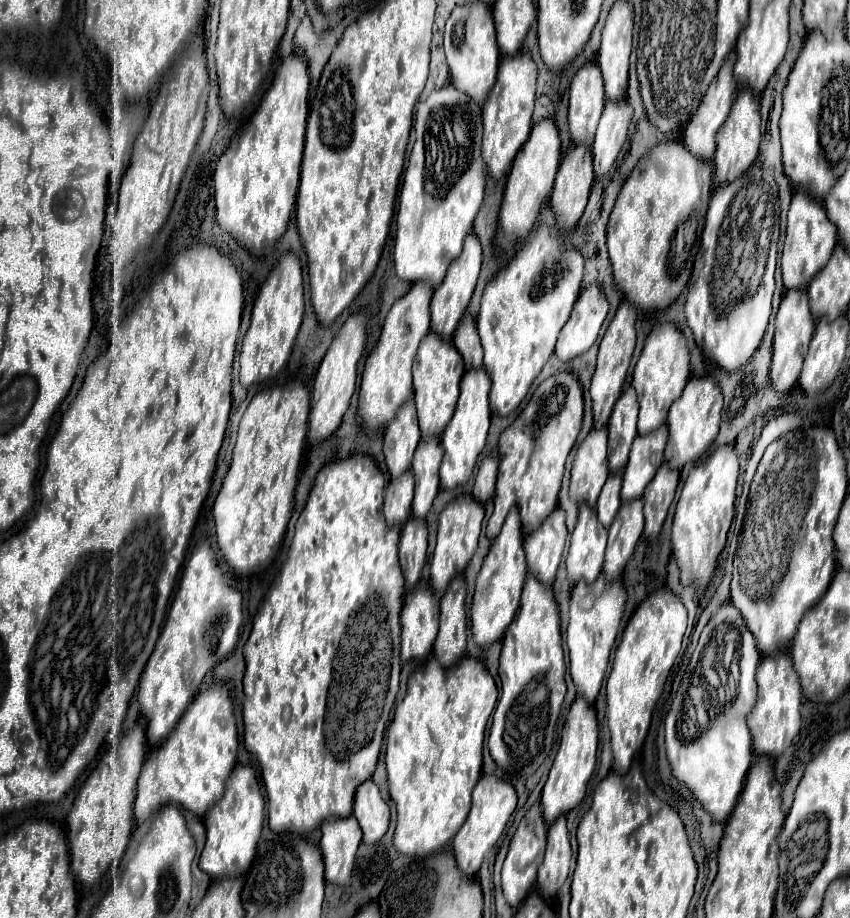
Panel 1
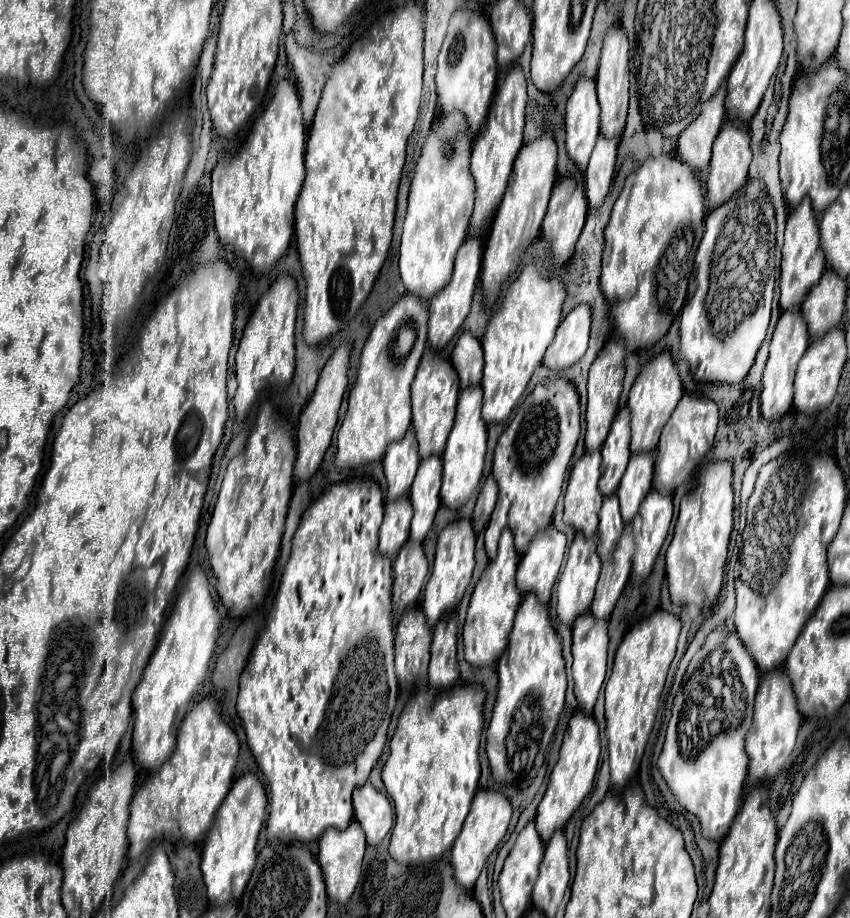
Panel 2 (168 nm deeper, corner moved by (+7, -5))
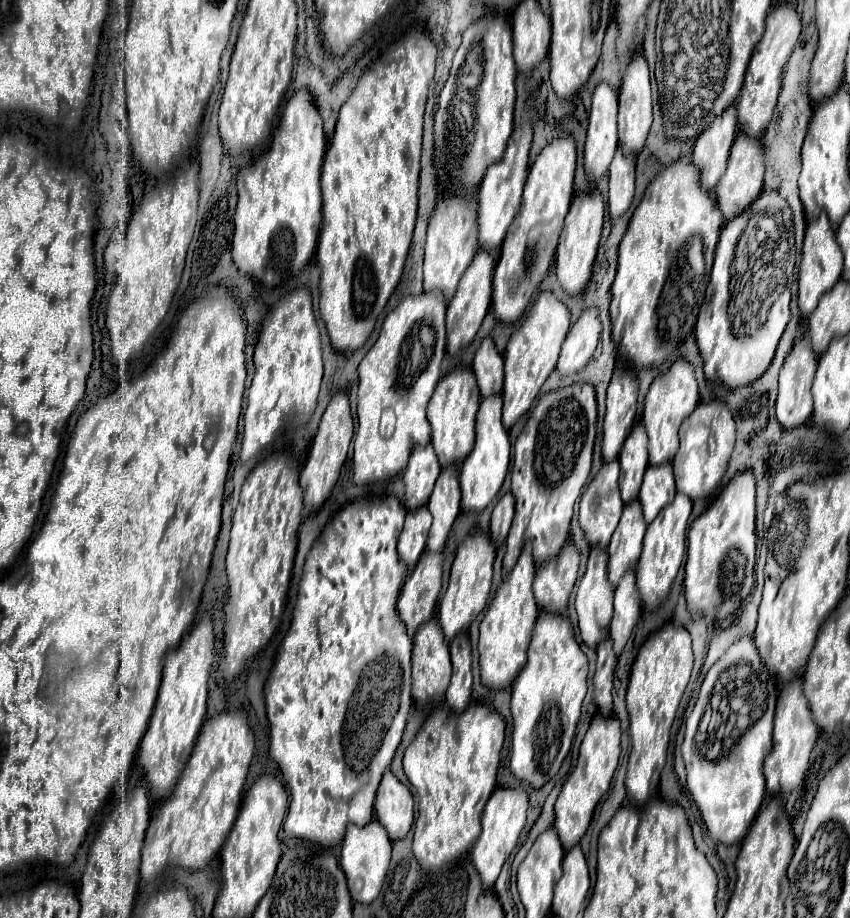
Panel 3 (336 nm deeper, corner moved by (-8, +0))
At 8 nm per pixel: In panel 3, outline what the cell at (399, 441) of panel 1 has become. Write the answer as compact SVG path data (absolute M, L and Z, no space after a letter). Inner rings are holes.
M431 444L415 446L409 456L405 474L403 474L405 506L409 510L415 510L415 508L427 504L439 472L441 472L441 466L437 462L437 456L435 456Z

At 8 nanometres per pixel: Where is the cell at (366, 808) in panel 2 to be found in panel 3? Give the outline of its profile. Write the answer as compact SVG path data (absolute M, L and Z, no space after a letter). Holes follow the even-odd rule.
M391 770L381 778L375 798L375 816L387 828L391 840L405 838L413 824L413 794L391 774Z

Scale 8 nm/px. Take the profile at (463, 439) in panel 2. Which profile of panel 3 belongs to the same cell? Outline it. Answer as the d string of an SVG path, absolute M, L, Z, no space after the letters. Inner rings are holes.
M487 396L481 400L479 412L477 412L477 424L475 424L475 446L471 454L465 458L459 474L461 484L461 508L465 512L481 512L487 508L487 504L497 496L511 458L511 444L507 430L501 424L501 396Z

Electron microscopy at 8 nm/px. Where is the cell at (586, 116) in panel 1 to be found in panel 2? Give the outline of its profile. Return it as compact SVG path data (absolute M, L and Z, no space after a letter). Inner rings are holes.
M582 77L566 107L566 149L578 169L586 169L598 133L600 105L596 99L596 83Z

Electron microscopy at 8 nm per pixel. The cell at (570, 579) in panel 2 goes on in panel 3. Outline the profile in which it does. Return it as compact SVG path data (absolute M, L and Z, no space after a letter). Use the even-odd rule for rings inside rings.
M591 548L589 562L587 562L585 574L579 580L579 590L575 598L575 610L579 616L579 632L581 632L583 642L591 648L595 648L597 642L603 638L603 632L609 630L609 622L613 616L613 588L609 586L609 580L607 580L607 564L609 564L607 552L601 548Z

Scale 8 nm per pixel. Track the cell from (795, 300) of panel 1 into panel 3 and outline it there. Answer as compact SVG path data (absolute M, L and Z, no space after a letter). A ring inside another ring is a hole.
M807 334L801 336L795 346L791 348L781 372L779 372L779 396L777 396L777 420L783 428L797 428L805 424L811 418L813 412L813 400L811 400L811 382L817 368L817 356L811 352L811 346L807 344Z

